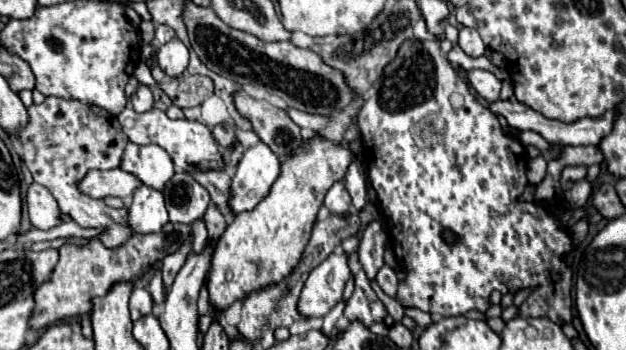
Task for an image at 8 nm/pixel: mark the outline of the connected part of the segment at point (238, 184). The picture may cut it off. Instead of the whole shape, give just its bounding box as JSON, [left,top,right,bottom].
[229,142,279,214]

